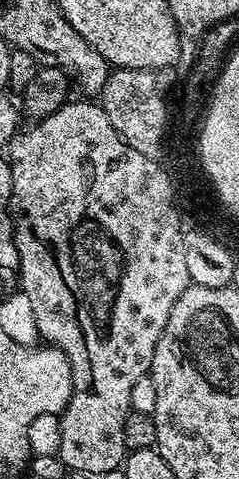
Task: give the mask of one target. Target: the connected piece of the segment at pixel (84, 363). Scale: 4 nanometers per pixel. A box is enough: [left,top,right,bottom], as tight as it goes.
[17,251,91,388]

